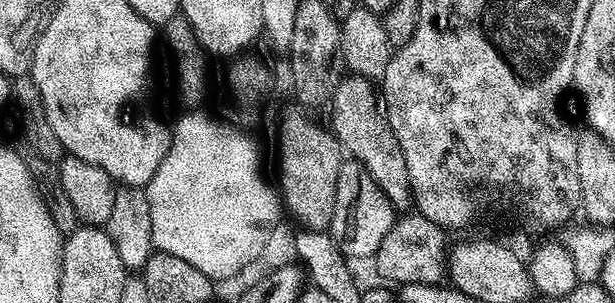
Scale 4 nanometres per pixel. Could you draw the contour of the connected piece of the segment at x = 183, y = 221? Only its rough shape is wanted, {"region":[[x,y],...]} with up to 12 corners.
{"region":[[190,110],[147,184],[156,250],[226,281],[283,204],[256,141]]}

